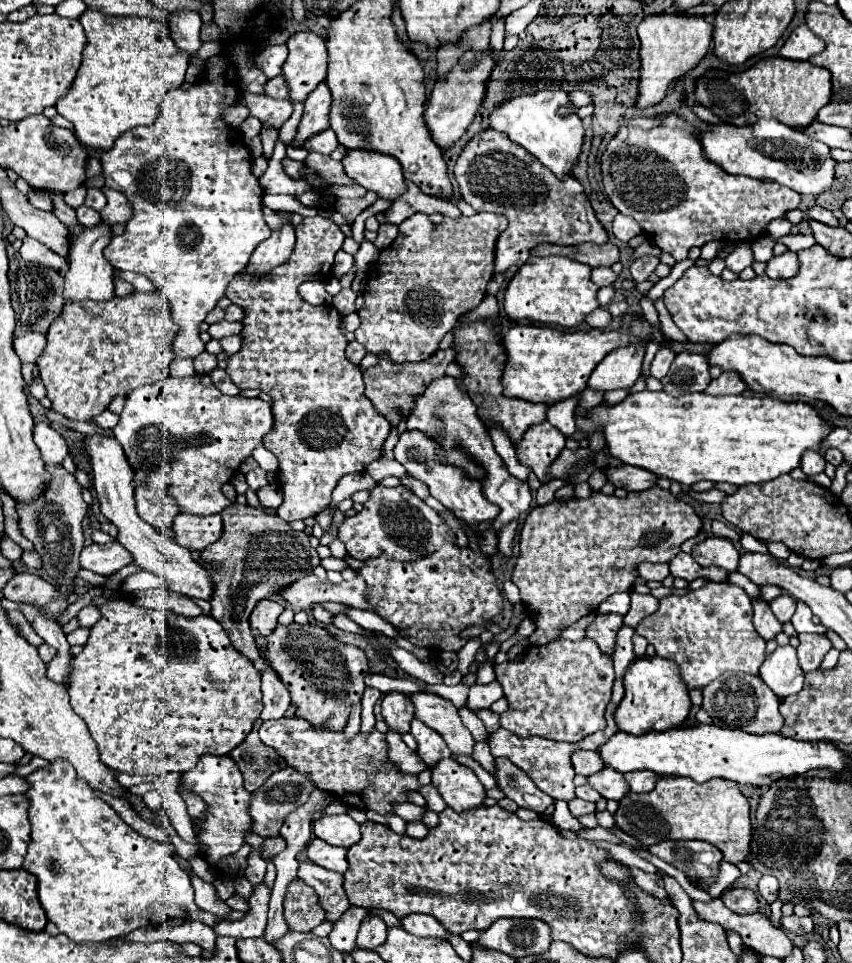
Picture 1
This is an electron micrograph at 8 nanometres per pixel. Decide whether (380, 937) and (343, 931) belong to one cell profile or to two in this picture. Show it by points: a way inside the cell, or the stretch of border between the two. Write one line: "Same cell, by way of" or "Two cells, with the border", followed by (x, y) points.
Two cells, with the border (356, 943), (360, 923), (367, 916), (369, 916)

